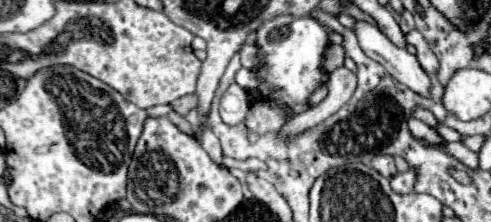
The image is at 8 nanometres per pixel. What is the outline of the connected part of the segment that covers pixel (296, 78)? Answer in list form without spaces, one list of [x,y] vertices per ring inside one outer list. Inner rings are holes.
[[[279,16],[271,22],[265,22],[257,30],[257,46],[259,46],[259,56],[261,56],[261,66],[255,68],[255,72],[265,80],[261,88],[255,94],[249,94],[247,98],[261,98],[267,96],[269,102],[275,104],[289,104],[295,114],[301,114],[307,110],[307,100],[311,92],[327,82],[327,74],[323,72],[323,52],[327,48],[327,34],[329,28],[325,28],[321,22],[303,16],[303,18],[293,18],[293,16]],[[275,30],[283,30],[285,36],[281,38],[271,38]]]

